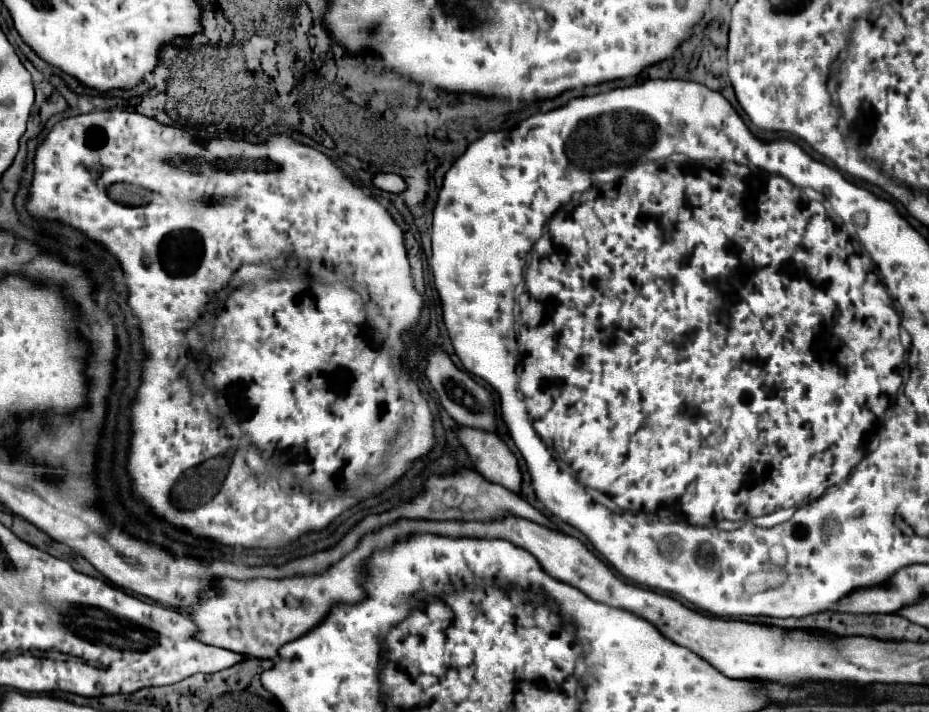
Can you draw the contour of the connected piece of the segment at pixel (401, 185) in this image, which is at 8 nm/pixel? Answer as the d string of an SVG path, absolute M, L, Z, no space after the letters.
M377 174L373 182L375 182L377 188L381 188L385 192L393 192L393 194L401 194L401 192L407 190L405 180L397 174Z

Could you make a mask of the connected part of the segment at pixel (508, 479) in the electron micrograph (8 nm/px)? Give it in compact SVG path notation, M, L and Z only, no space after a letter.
M461 428L459 440L465 446L467 454L471 456L477 472L485 480L501 484L503 488L515 494L521 494L523 478L517 466L517 458L503 440L499 440L491 432L471 428Z

